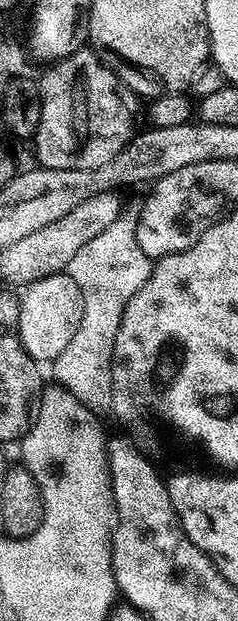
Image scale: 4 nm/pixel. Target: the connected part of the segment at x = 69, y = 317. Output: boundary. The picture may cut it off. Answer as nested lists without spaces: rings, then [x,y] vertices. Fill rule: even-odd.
[[[66,272],[50,274],[49,277],[41,278],[28,284],[22,291],[24,291],[23,295],[18,296],[17,299],[19,304],[18,333],[21,337],[22,345],[25,346],[25,351],[36,362],[45,363],[46,361],[46,363],[52,363],[61,355],[61,352],[65,350],[65,347],[73,339],[73,335],[80,329],[80,323],[84,315],[83,292],[77,282]]]

